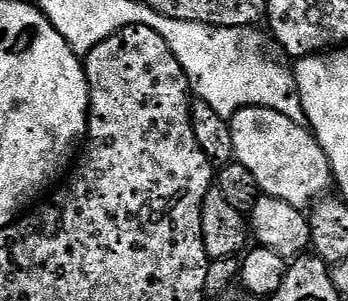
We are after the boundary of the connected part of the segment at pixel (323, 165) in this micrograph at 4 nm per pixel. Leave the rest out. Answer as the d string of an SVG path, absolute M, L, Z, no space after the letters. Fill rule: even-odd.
M261 106L239 110L230 119L230 125L235 161L249 170L261 195L304 208L327 191L324 189L328 182L330 186L328 157L307 125L290 120L282 112Z

